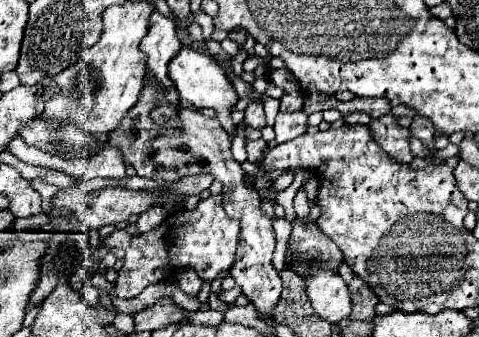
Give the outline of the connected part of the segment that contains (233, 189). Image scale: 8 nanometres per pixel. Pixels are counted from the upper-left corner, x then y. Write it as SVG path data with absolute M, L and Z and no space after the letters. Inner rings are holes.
M151 79L151 83L143 87L139 103L127 113L121 125L111 133L111 139L107 145L119 149L123 153L125 163L131 163L139 177L179 181L187 175L209 173L223 183L223 189L225 189L223 209L229 217L241 221L237 259L233 267L229 269L229 275L243 289L243 295L249 297L249 301L255 305L257 311L271 315L281 295L281 279L271 263L273 251L275 251L275 233L271 227L273 219L269 215L263 215L263 211L259 211L261 197L255 185L249 185L245 181L247 175L241 163L237 163L231 155L231 137L227 131L223 131L219 123L215 123L215 119L201 115L193 107L185 107L185 109L179 109L179 121L183 123L183 129L175 129L171 125L157 127L151 121L149 113L155 105L155 99L161 97L161 89L155 85L159 83Z

